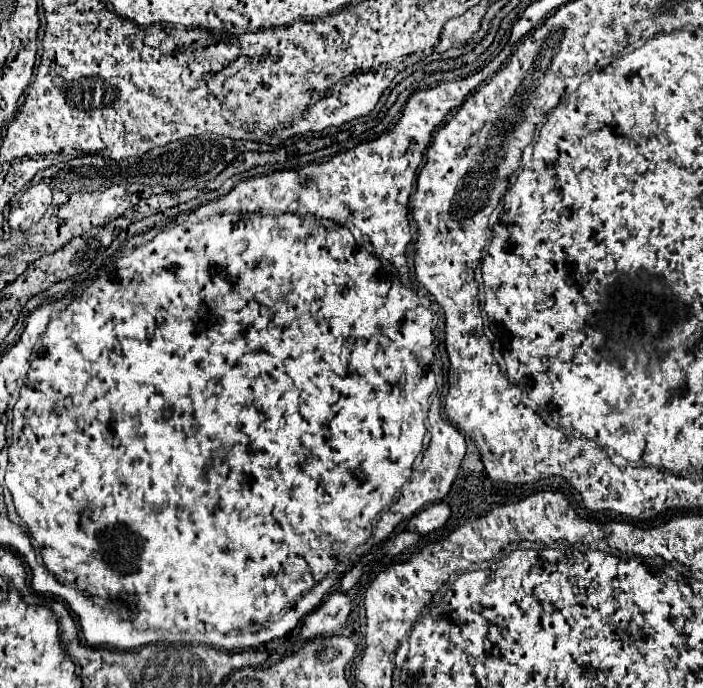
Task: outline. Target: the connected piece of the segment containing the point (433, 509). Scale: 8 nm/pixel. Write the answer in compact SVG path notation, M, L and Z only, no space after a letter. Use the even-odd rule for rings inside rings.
M438 502L438 504L432 504L424 510L420 510L416 516L412 516L408 520L408 530L416 530L420 534L428 534L436 528L440 528L446 520L450 518L450 506L446 502Z

